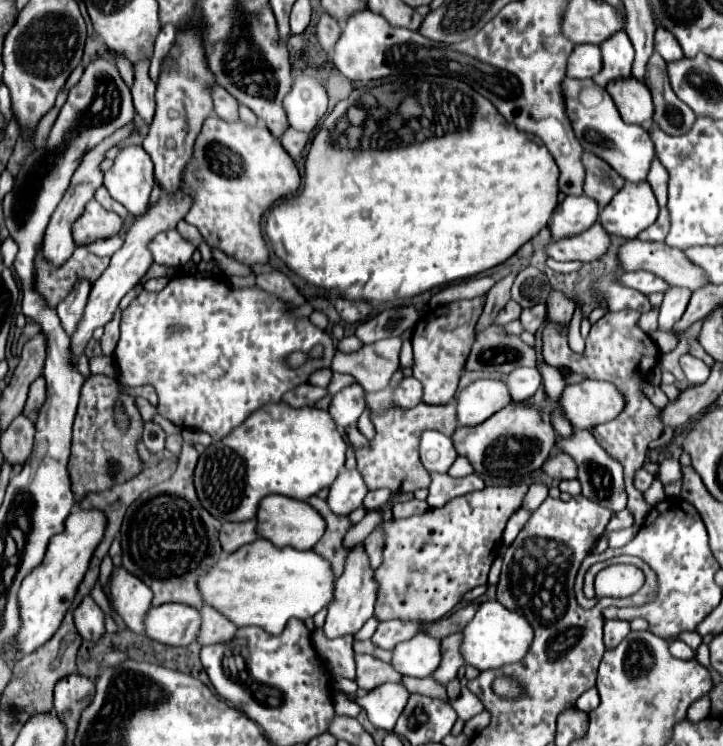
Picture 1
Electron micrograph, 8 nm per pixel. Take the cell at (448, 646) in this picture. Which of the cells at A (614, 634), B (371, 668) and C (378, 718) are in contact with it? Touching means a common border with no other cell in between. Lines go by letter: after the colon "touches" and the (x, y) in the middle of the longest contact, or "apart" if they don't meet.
A: apart
B: apart
C: apart

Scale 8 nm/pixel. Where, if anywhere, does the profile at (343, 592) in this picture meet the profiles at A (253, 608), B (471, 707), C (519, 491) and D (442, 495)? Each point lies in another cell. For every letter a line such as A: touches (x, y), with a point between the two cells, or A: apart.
A: touches (335, 594)
B: apart
C: touches (375, 592)
D: apart

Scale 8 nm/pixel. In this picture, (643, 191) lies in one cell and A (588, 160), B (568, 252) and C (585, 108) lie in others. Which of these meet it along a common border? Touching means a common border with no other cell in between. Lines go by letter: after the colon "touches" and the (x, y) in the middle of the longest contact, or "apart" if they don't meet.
A: touches (613, 196)
B: touches (604, 228)
C: touches (636, 182)

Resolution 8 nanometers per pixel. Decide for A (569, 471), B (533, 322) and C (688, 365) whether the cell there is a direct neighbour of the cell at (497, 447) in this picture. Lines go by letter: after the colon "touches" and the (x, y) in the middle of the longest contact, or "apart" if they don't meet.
A: touches (545, 462)
B: apart
C: apart

